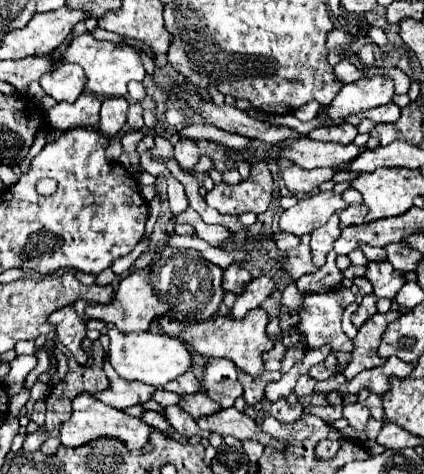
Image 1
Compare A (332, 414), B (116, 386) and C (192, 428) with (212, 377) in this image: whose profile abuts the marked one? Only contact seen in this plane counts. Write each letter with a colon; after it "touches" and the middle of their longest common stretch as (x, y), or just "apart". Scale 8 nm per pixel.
A: apart
B: apart
C: apart

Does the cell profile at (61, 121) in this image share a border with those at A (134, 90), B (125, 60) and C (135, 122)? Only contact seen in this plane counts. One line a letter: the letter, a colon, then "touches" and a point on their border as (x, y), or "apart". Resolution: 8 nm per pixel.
A: apart
B: touches (94, 94)
C: apart

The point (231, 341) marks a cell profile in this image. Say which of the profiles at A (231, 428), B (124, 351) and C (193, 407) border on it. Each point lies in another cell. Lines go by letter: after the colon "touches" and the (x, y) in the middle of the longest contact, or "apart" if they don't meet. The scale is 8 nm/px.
A: apart
B: touches (177, 338)
C: apart

